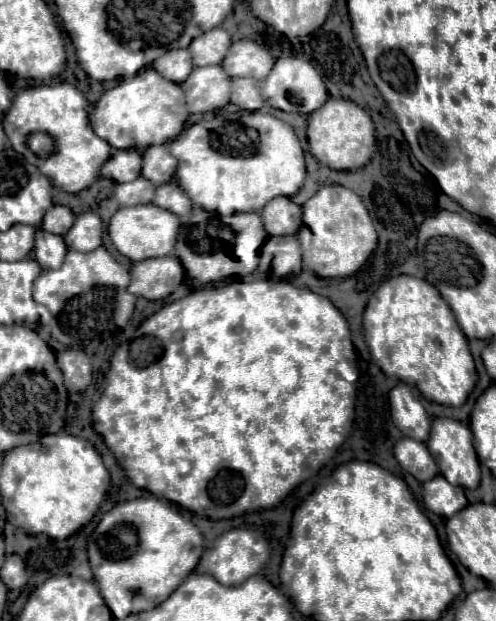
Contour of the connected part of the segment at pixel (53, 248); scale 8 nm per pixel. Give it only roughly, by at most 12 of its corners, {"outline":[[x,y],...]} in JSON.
{"outline":[[38,229],[34,253],[42,269],[58,269],[62,237]]}

